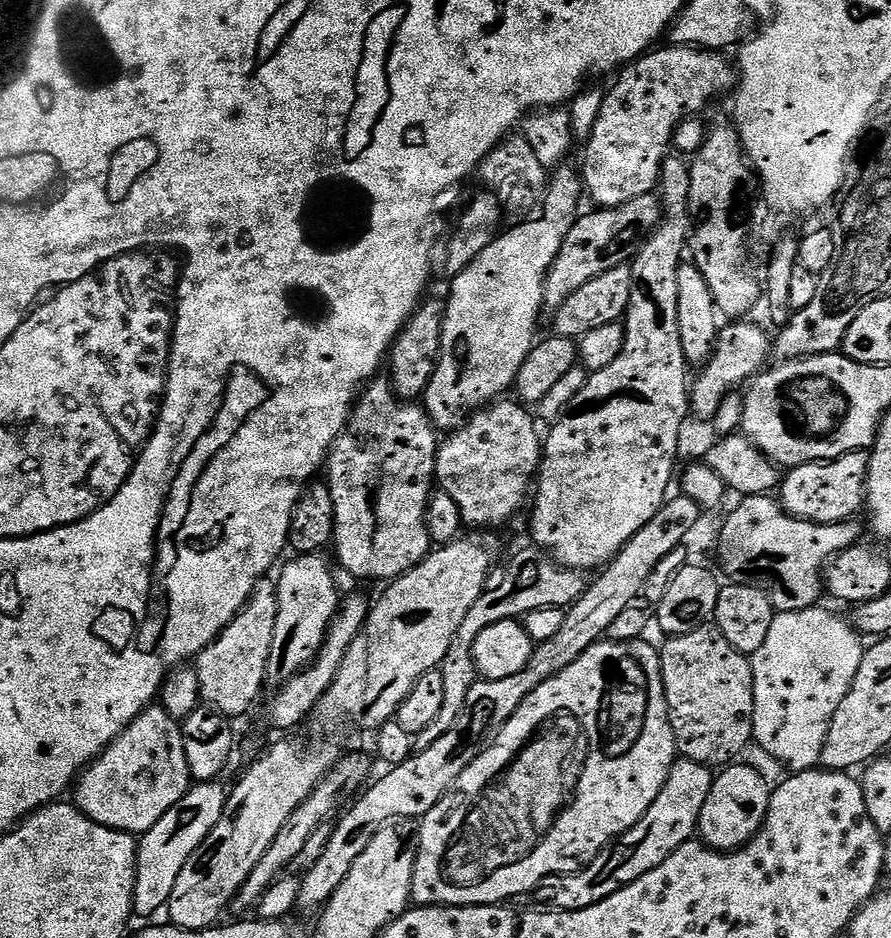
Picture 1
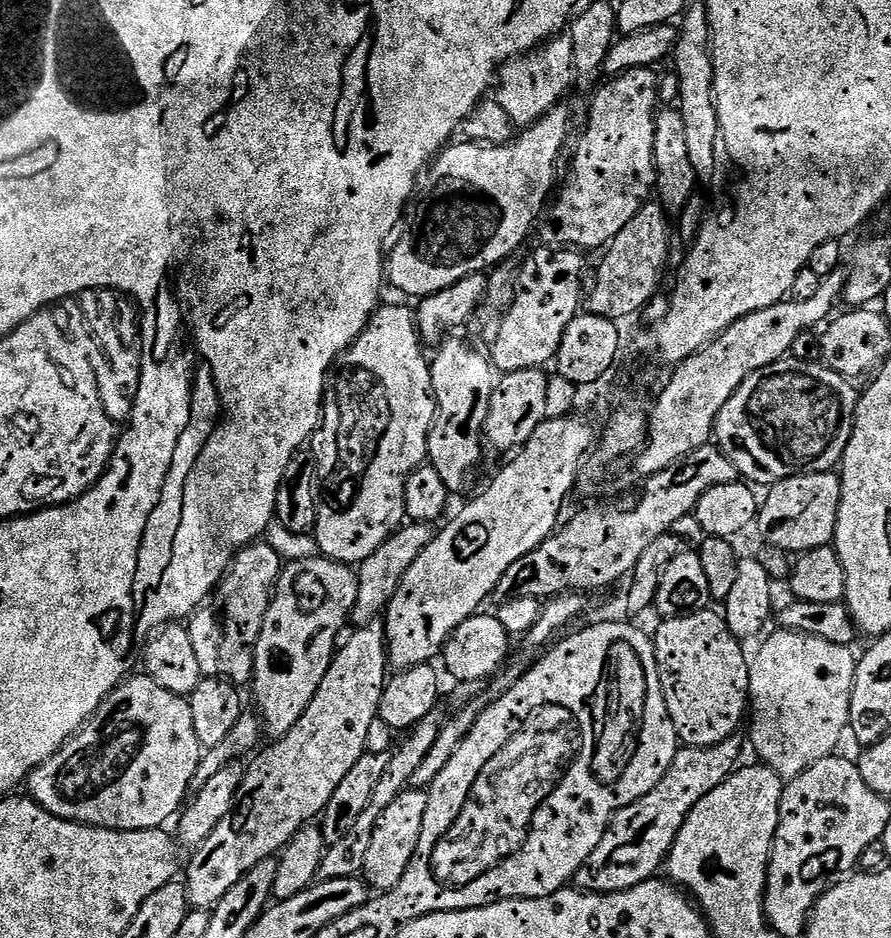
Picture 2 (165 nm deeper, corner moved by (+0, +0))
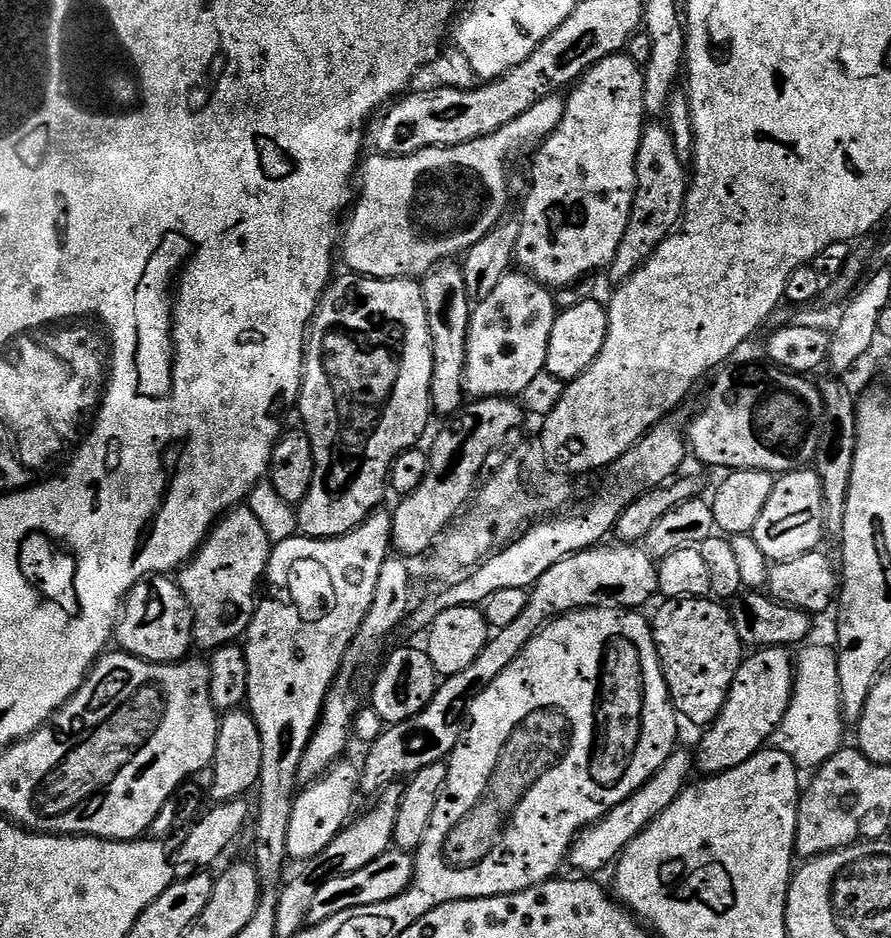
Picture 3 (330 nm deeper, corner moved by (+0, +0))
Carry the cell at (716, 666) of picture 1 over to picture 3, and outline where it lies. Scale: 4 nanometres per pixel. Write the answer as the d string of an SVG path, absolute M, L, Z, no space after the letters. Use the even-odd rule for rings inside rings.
M712 598L664 600L656 617L653 615L650 620L672 707L683 719L685 716L690 723L703 726L715 724L720 716L728 692L736 682L740 662L746 656L738 630L734 630L731 611L714 601Z

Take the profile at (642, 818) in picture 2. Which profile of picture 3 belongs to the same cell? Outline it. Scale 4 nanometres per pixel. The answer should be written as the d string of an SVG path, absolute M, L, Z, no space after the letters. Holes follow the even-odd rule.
M762 648L741 660L736 682L728 692L724 709L700 740L698 768L704 771L701 773L715 774L742 766L742 762L761 751L775 737L776 728L792 701L792 687L796 684L796 665L792 654L787 648Z

